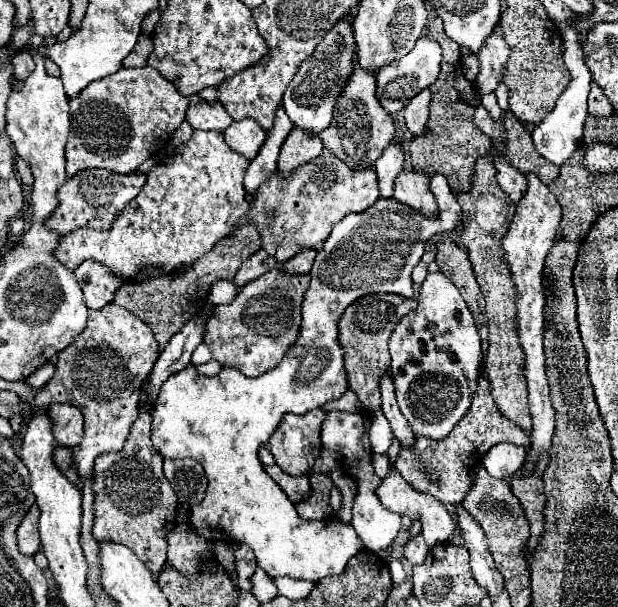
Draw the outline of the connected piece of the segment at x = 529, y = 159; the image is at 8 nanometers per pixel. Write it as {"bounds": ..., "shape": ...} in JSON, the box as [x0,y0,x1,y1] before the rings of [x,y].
{"bounds":[503,110,559,184],"shape":[[[511,110],[503,112],[503,122],[507,126],[507,136],[509,136],[509,142],[505,148],[505,156],[509,158],[509,162],[515,164],[523,174],[535,172],[545,184],[551,184],[559,176],[559,168],[547,162],[537,152],[527,126]]]}

